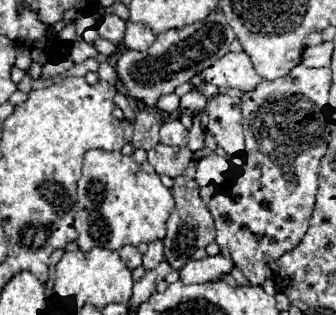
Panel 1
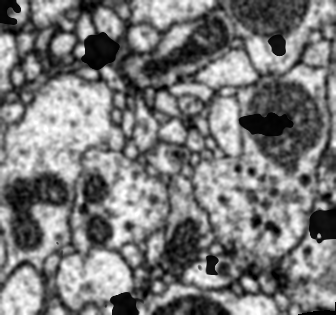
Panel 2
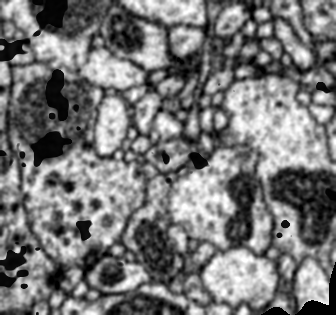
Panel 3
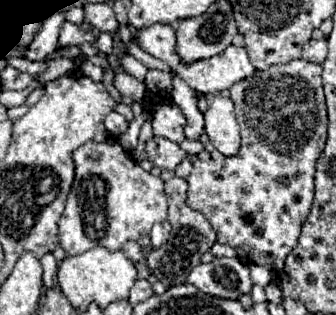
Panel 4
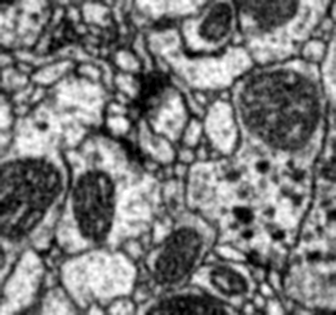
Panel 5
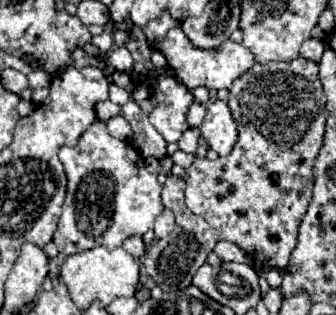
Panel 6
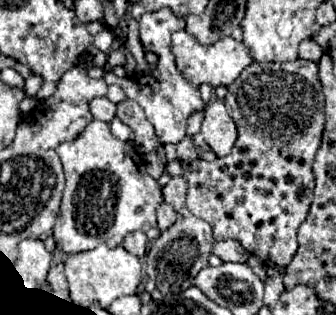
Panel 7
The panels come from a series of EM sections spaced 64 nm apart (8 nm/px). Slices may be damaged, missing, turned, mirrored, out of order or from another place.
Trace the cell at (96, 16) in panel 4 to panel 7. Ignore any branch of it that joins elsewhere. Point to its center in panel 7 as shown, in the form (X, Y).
(90, 9)

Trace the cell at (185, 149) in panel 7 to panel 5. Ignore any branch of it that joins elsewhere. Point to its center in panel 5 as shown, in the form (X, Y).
(193, 134)

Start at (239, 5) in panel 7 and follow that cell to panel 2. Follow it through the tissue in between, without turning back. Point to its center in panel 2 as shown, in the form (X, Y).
(186, 48)

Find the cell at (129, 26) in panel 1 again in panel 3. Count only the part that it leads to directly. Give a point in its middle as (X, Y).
(184, 41)

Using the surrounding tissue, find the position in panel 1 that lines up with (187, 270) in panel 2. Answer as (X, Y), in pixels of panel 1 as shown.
(187, 270)

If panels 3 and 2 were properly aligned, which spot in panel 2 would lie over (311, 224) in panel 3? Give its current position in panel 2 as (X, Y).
(24, 224)

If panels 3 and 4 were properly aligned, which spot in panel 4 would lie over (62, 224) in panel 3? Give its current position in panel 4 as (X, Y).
(273, 224)

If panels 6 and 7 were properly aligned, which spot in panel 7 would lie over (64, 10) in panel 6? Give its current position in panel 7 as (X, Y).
(64, 10)

